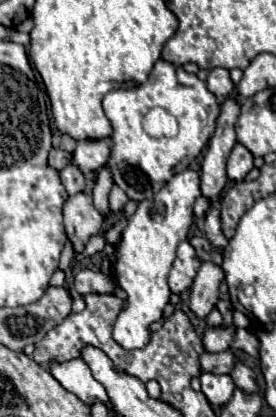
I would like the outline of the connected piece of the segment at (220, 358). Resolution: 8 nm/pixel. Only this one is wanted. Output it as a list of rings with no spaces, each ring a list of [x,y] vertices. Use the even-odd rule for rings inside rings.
[[[205,351],[199,357],[201,371],[203,373],[215,373],[215,375],[231,373],[235,361],[237,361],[237,355],[233,351],[223,351],[223,353],[209,353],[209,351]]]

